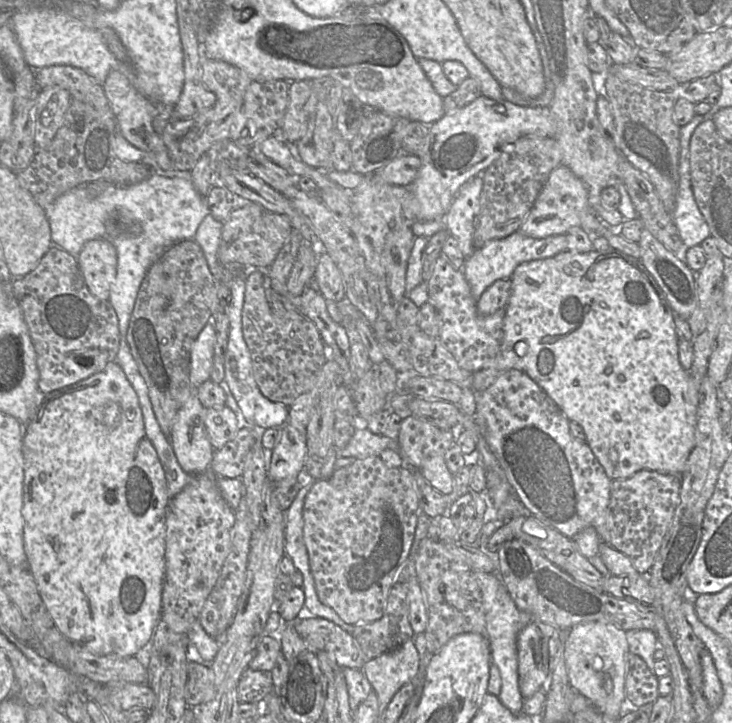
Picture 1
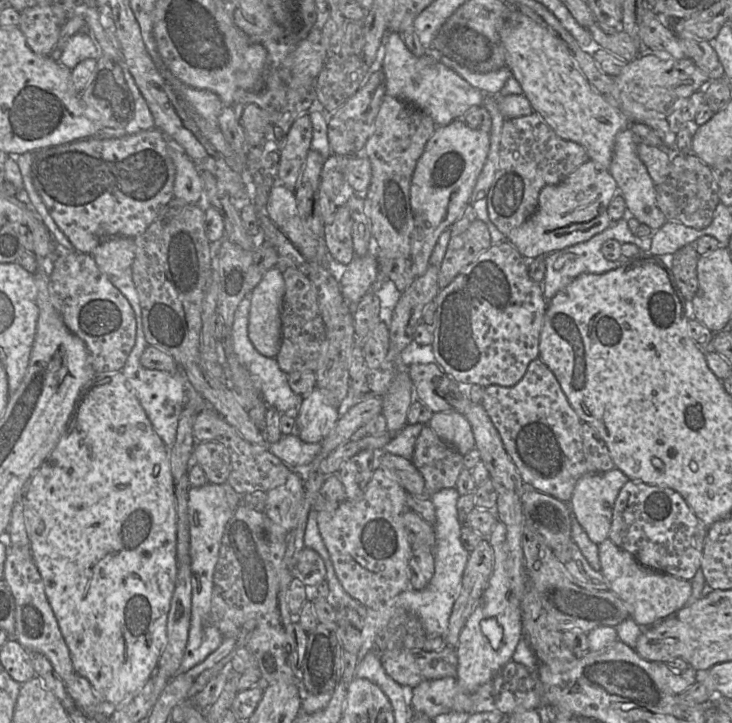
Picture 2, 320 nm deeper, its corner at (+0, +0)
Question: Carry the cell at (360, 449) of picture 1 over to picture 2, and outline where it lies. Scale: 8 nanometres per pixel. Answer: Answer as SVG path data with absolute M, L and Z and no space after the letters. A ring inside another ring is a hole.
M291 433L289 435L283 435L276 443L268 444L268 449L289 467L306 468L319 453L321 443L306 443L296 433Z

